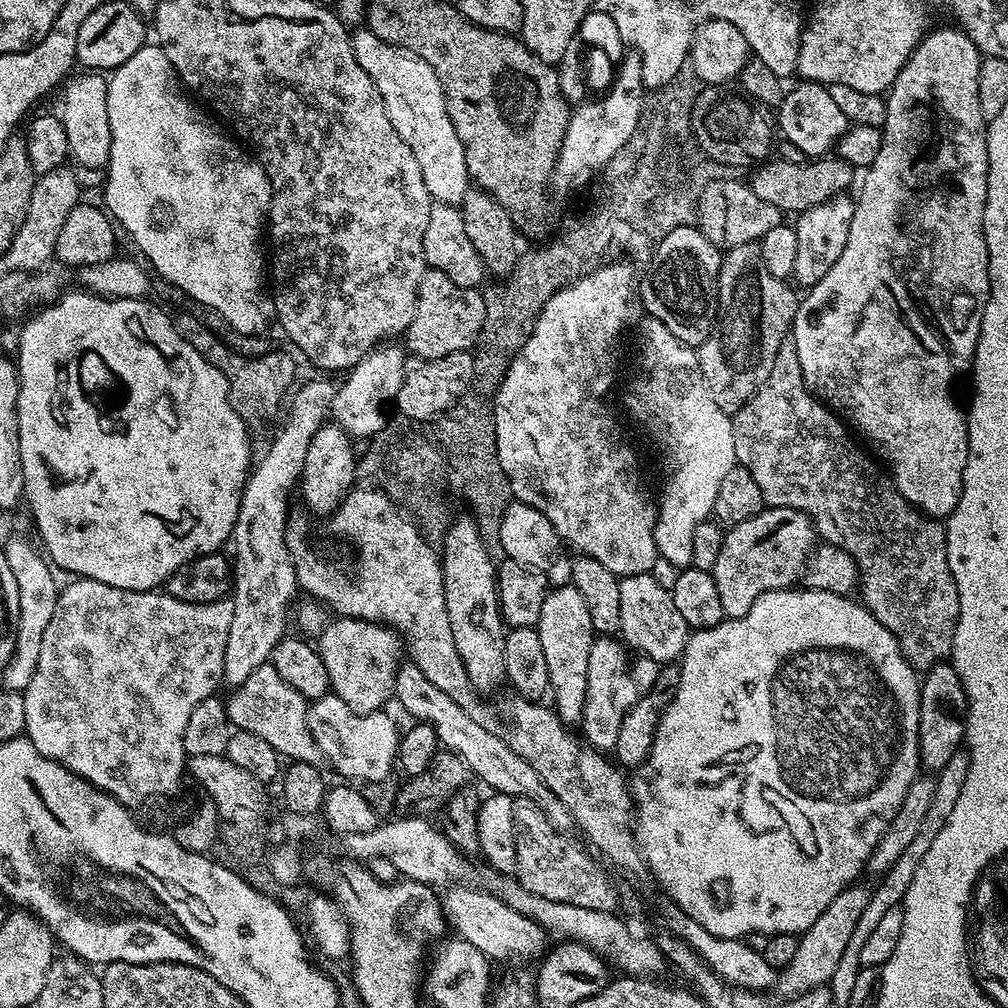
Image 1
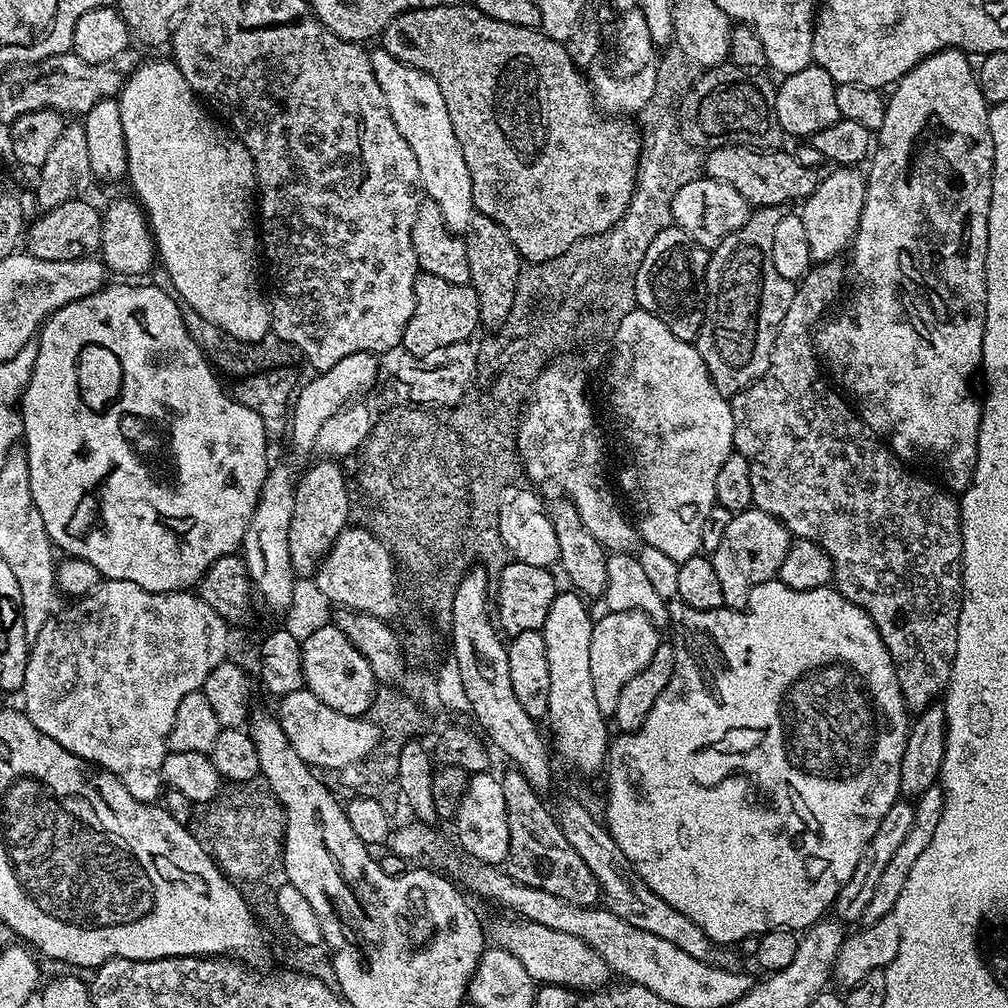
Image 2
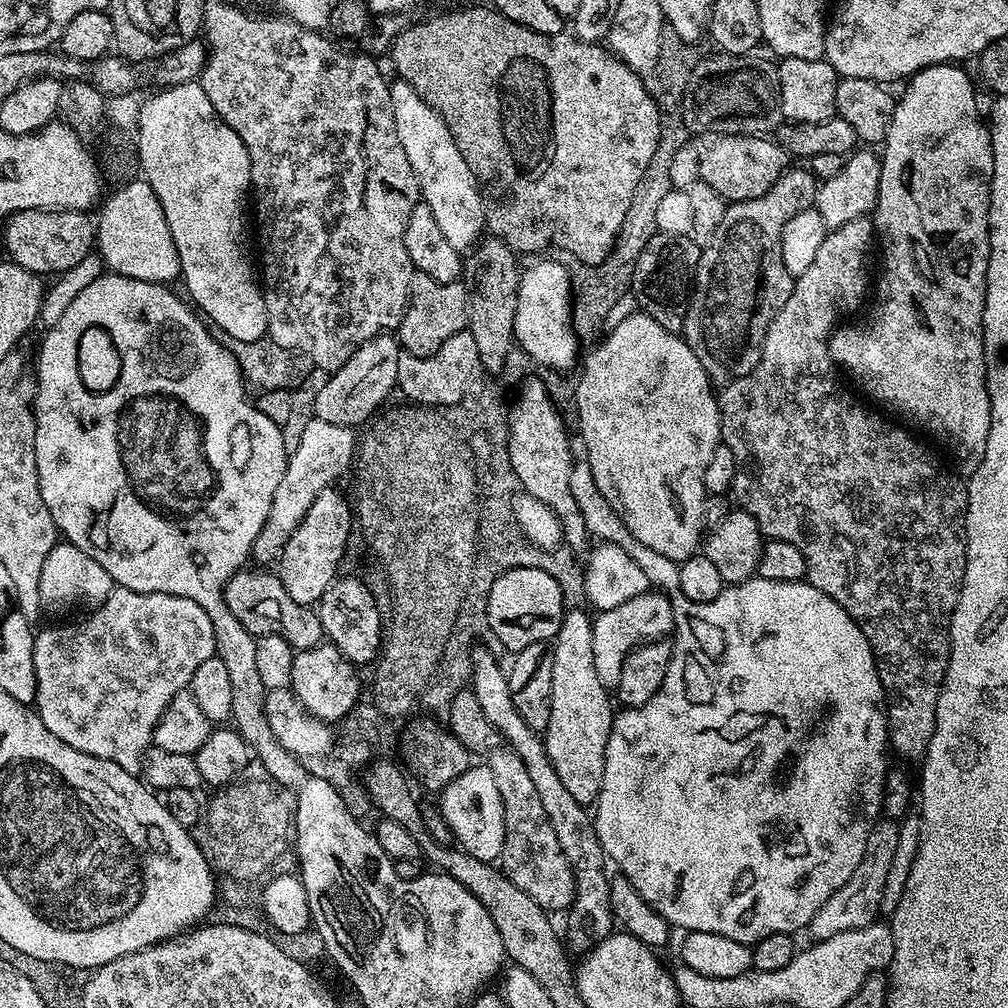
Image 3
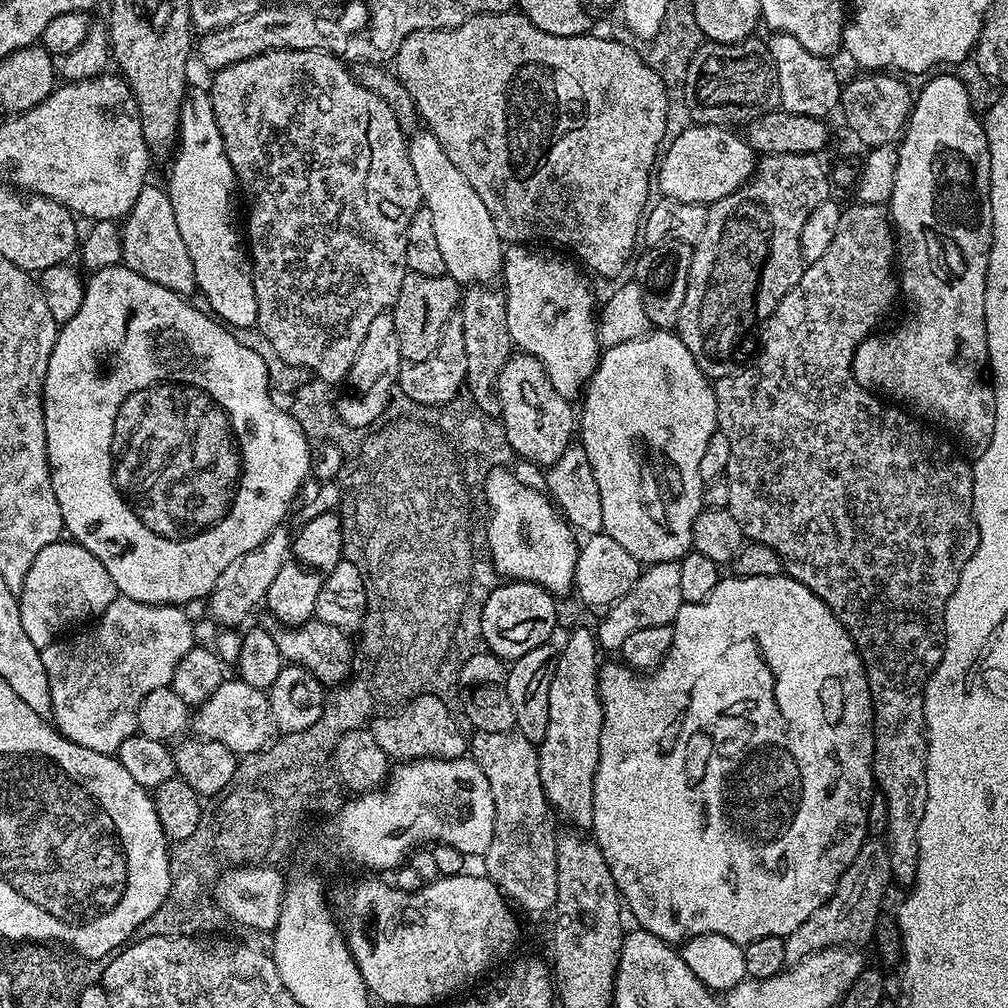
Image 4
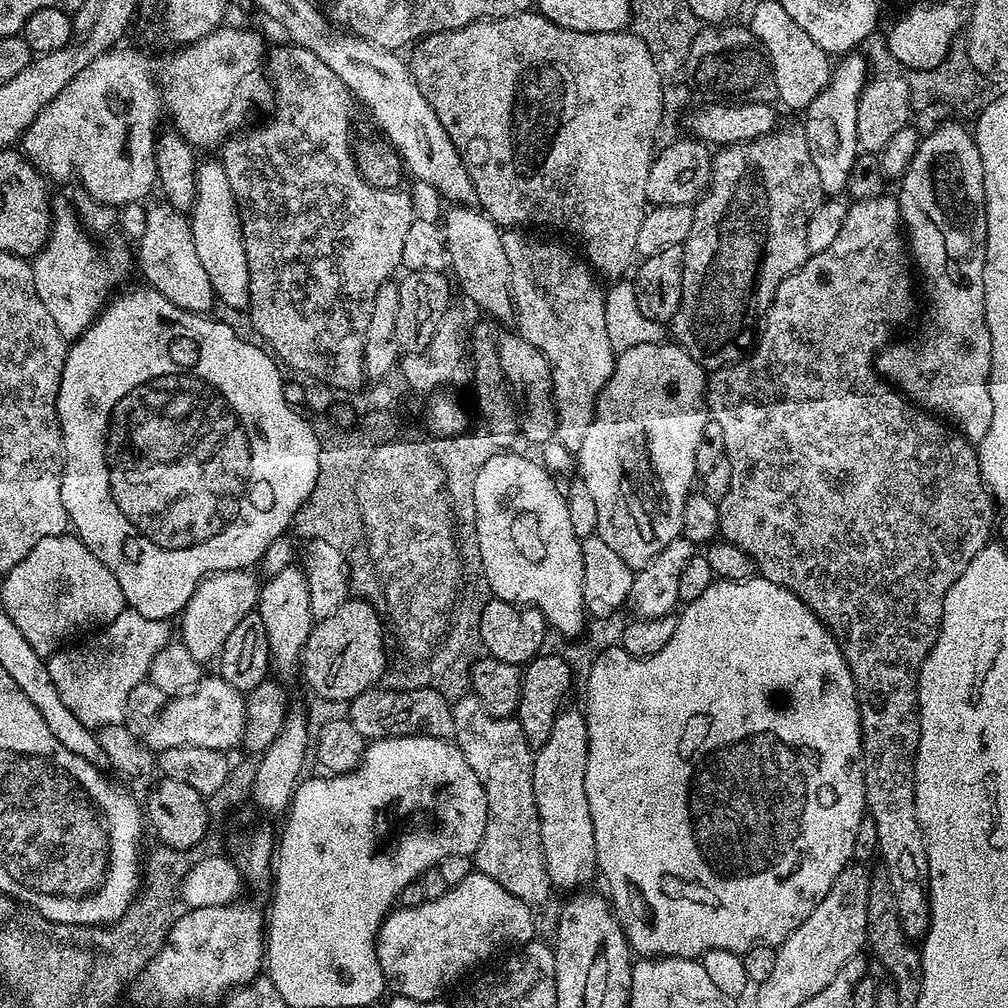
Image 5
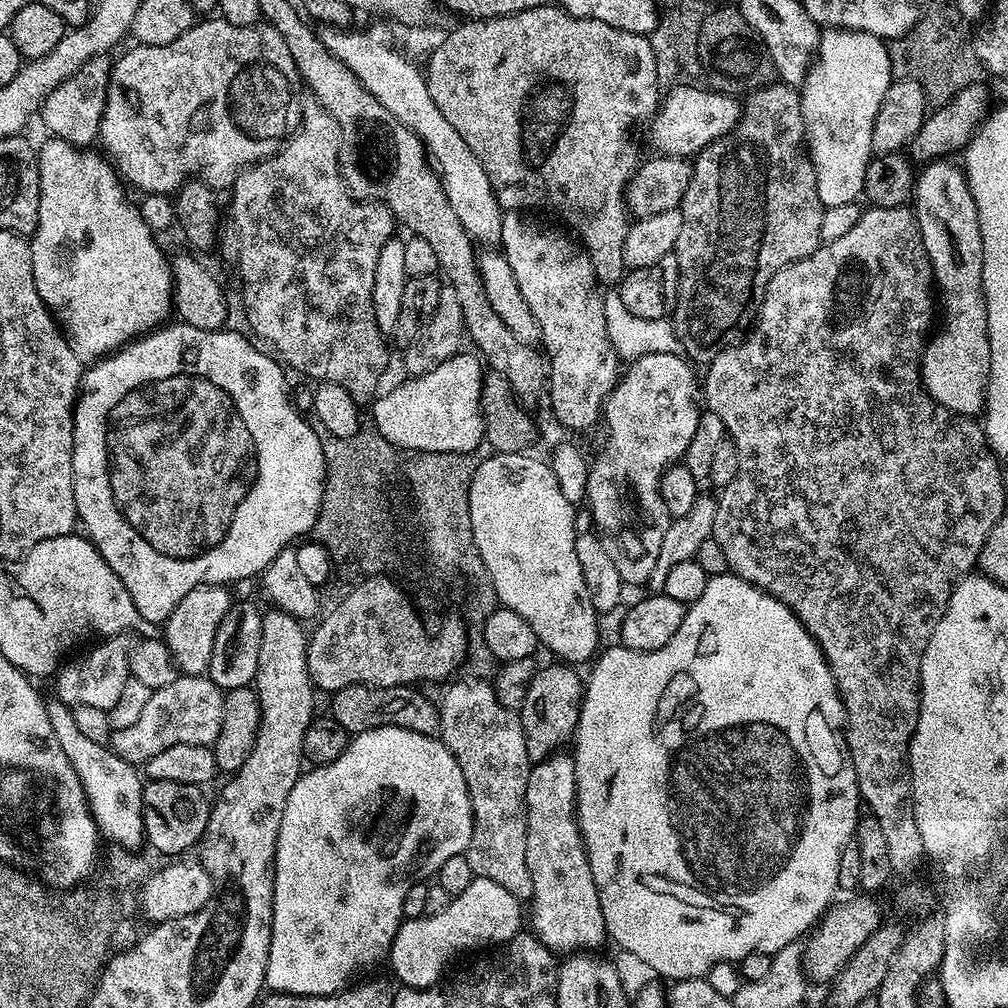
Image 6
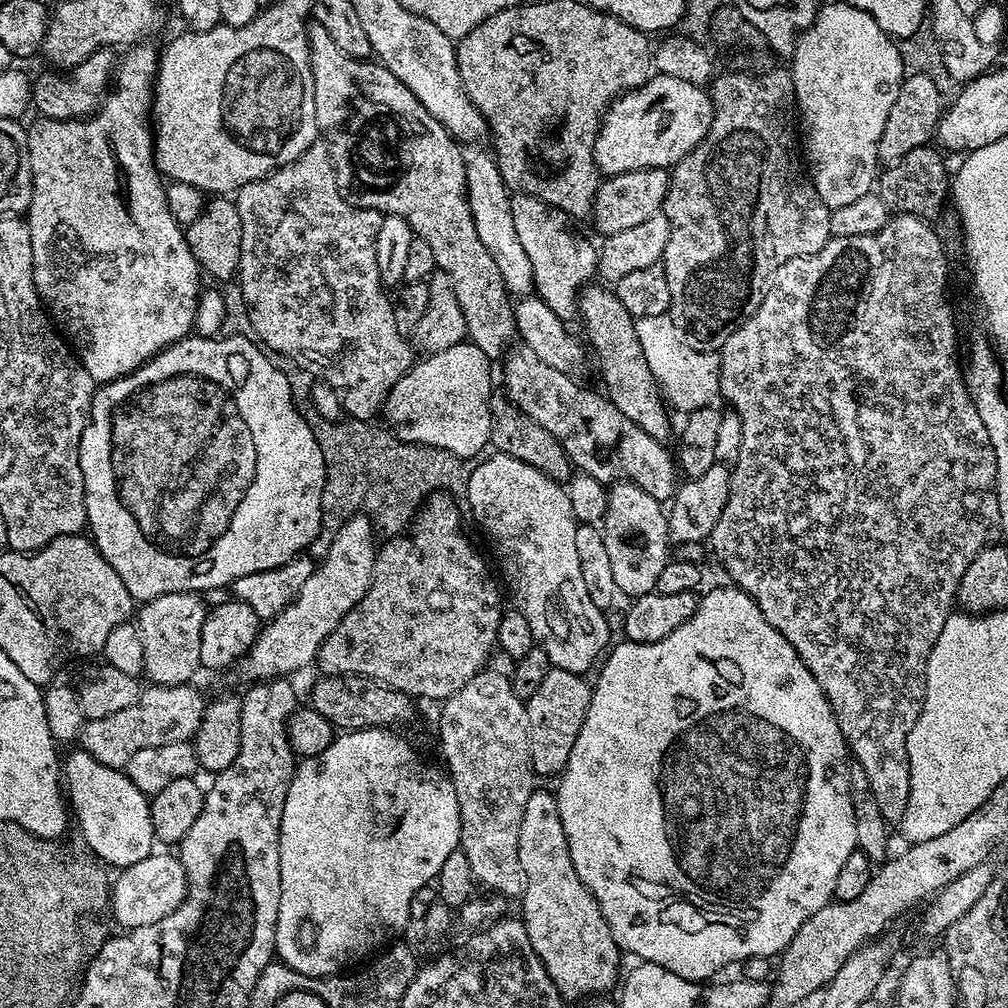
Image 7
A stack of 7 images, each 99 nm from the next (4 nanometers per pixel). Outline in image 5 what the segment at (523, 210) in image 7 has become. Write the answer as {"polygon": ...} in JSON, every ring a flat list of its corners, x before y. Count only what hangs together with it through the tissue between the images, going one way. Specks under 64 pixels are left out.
{"polygon":[[516,228,505,231,502,235,506,262,510,262,514,320,515,323,518,322,516,328,519,335,532,346,537,346,551,367,552,393,556,408,556,438,570,453,578,454,593,422,597,398,609,381,615,364,616,353,610,346,610,338,606,331,604,292,602,288,598,288,591,267,577,253,575,255,552,238,530,232,533,231]]}

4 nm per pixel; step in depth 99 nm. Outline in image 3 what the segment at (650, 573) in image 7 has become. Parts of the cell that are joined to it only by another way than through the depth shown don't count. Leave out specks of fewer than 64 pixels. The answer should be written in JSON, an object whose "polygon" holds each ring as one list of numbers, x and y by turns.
{"polygon":[[639,310,630,318,626,318,625,321,618,322,618,326,610,329,607,335,595,345,597,348,588,357,583,357,582,366,584,362,584,369,581,370,580,381,576,384,576,416,580,419,580,436,584,439,584,452,586,454,584,456,590,470,593,471,594,482,597,483,598,490,602,492,602,497,606,498,606,502,620,515,622,522,630,530,630,534,634,534,638,541,645,546,650,546,656,553,679,562,697,555,702,544,702,533,706,528,704,475,706,474,706,466,710,466,710,457,714,455,717,446,722,443,720,438,720,402,714,391,713,381,708,379,702,362,698,362,694,350,690,350,683,335,666,330,666,326,658,326,658,322,654,322,654,318,644,315]]}

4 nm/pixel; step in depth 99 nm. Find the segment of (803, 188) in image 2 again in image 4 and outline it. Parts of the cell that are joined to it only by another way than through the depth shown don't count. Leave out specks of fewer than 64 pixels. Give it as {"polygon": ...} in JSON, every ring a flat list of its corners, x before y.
{"polygon":[[704,124,691,127,682,129,673,140,671,137,659,157,654,184,660,187,659,195,663,199,707,206,734,194,751,181,758,156,739,131,718,125,711,129]]}

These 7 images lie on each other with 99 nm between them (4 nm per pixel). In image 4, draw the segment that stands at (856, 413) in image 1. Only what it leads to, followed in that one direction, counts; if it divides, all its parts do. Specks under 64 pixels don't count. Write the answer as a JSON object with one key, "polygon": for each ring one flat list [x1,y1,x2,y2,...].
{"polygon":[[959,75,935,76,928,78,933,78,933,80,926,81,921,92,917,91,915,93,912,111,908,114,908,122,904,125,903,133,898,140,898,170,894,170,894,178,892,179,890,219,894,229,896,254,898,257,898,288,902,293,903,299,904,296,908,299,908,317,905,318,904,324,898,325,893,332,888,332,885,336,873,334,866,337,856,348,856,353,852,355,852,373,856,381,863,388,868,389,869,392,903,406,913,417,919,418,937,429,945,428,953,436,951,439,957,445,959,445,958,443,964,444,965,450,963,449,963,451,969,457,975,458,982,455,986,450,986,446,990,446,992,435,994,434,994,418,996,417,993,405,990,403,989,389,987,392,984,389,983,382,980,381,983,376,985,379,986,369,989,367,984,319,986,318,986,274,988,273,990,250,992,249,990,146,984,133,981,117,972,109,972,99,968,97,966,86,960,81]]}

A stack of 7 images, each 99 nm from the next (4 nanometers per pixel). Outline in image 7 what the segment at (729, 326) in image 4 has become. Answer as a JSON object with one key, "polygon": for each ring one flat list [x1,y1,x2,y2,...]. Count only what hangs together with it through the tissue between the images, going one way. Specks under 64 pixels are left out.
{"polygon":[[780,66,773,67,771,72,763,74,749,74,739,70,727,71,722,74,720,72,711,81,712,125,706,138,702,138,702,142,698,142,698,146,694,146,694,150,690,150,690,154,686,154,678,163,672,165,668,177,668,193,662,209,662,214,670,226,670,238,666,242,662,267,666,274,666,282,670,286,670,298,672,299,670,315,673,321,680,326,693,324,696,328,720,328,723,324,732,326,752,316,756,307,760,305,760,297,768,279,774,274,774,270,778,270,778,266,782,266,790,258,809,256,822,250,822,246,826,246,826,242,832,236,830,230,832,213,822,202,801,157,800,160,796,157,796,148,798,152,798,105,791,71,784,69,783,72]]}

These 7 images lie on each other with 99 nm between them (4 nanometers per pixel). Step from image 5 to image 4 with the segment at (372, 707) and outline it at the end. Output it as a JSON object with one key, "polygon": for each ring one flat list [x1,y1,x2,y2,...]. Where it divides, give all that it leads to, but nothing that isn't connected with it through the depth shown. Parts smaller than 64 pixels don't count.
{"polygon":[[424,693,403,705,400,714,388,712,377,715,370,724,370,731,391,761,414,762,418,759,461,759,466,752,464,736,456,722,451,705,432,693]]}

